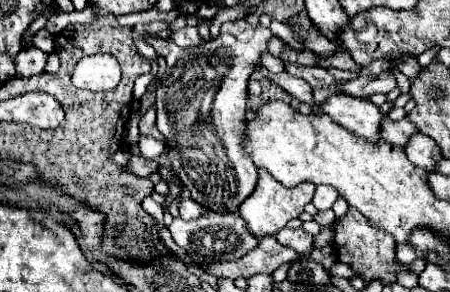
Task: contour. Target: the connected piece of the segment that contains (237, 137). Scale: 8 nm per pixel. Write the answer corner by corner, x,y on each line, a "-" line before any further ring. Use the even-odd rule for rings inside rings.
236,20
236,22
226,22
226,24
222,24
222,30
220,30
220,36
218,36
218,38
214,38
214,40
202,44
202,46
194,46
194,48
180,48
180,46
176,46
174,42
154,40
154,38
150,38
148,34
144,34
144,38
156,48
158,56
162,56
162,58
168,62
168,76
162,76
162,78
158,80
158,84
156,84
156,104
154,104
154,108
156,108
156,126
158,126
158,130
160,130
162,136
164,136
168,160
170,160
170,164
172,164
174,174
176,174
178,180
182,182
182,186
188,188
190,198
196,200
196,202
200,202
200,204
202,204
204,208
208,208
208,210
232,210
232,212
236,212
238,206
240,206
240,202
244,202
244,198
248,198
248,194
252,194
252,186
256,186
256,174
258,174
258,170
256,170
252,158
250,158
250,156
246,154
246,150
244,150
246,110
248,110
248,108
246,108
246,94
248,94
248,92
246,92
246,86
248,86
250,74
252,74
258,66
262,66
262,54
266,52
266,46
268,46
268,42
270,42
272,36
274,36
274,34
270,32
270,28
264,28
262,24
252,26
252,24
248,24
246,20

